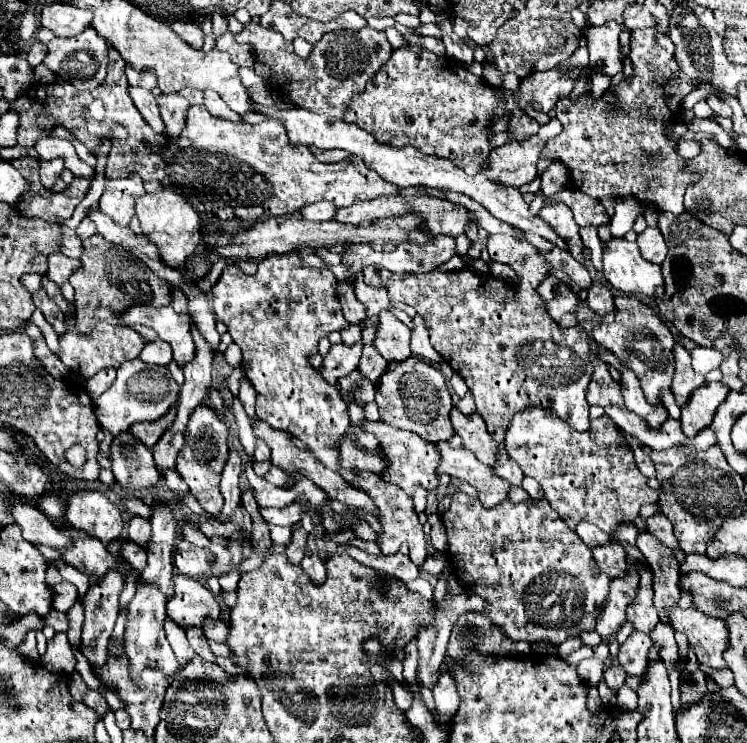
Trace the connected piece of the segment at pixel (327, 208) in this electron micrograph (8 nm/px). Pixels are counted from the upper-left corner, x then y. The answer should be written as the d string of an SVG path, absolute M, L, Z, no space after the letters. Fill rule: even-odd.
M329 203L307 205L305 209L301 209L301 215L307 221L329 221L335 215L335 205L329 205Z

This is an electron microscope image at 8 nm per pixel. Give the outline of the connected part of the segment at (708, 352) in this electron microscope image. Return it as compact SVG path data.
M695 347L691 351L691 359L693 359L693 369L701 375L707 375L711 369L719 369L721 365L721 353L717 353L715 349L709 347Z

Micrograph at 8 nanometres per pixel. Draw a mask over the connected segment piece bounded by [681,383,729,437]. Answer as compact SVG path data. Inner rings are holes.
M707 383L697 389L697 393L693 393L693 397L689 399L689 405L681 409L683 433L687 437L695 437L701 429L709 427L717 407L725 401L727 393L729 387L725 387L723 383Z

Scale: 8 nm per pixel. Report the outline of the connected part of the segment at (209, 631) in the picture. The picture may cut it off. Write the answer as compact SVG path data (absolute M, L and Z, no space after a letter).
M209 619L205 623L205 637L207 639L213 639L217 643L223 643L225 637L227 637L227 633L229 633L229 625L225 621L221 621L221 619L215 619L215 621Z

